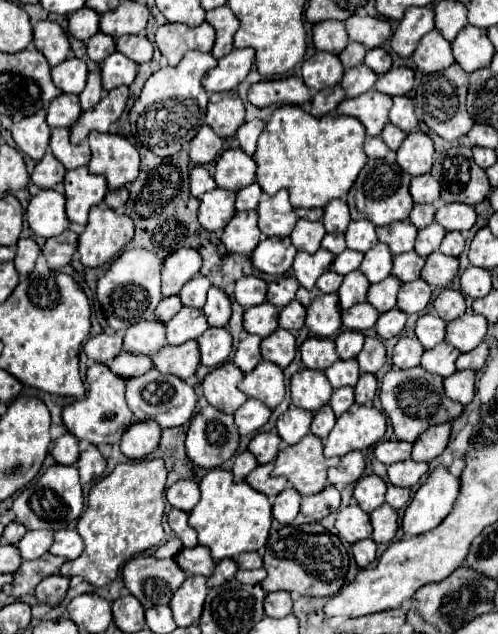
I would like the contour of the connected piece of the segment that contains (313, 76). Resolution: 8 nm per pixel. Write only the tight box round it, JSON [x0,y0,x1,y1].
[302,52,344,92]

